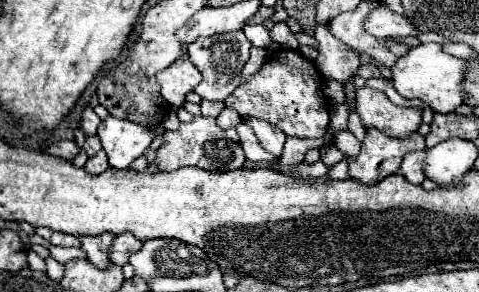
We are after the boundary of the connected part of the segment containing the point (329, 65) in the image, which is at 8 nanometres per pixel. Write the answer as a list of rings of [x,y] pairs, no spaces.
[[[326,24],[316,26],[314,38],[318,40],[318,70],[324,74],[324,78],[336,80],[344,86],[362,66],[360,54],[356,54],[352,48],[348,48],[348,44],[338,40]]]

